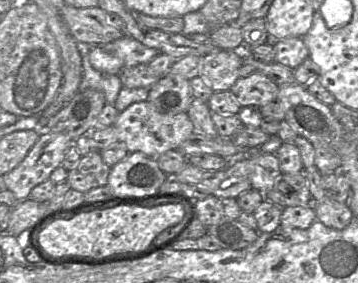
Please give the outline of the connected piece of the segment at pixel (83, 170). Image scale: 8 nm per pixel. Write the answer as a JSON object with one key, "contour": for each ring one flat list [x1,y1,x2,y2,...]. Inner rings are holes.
{"contour":[[94,150,82,156,77,167,69,170,66,181,71,188,85,193,92,188,107,185,110,169,100,151]]}

